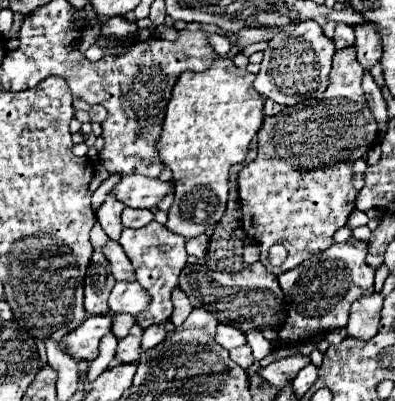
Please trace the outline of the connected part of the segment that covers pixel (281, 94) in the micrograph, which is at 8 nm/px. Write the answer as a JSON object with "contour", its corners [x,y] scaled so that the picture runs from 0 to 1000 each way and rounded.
{"contour":[[[762,55],[737,85],[696,85],[681,100],[676,125],[666,130],[666,155],[646,200],[646,224],[666,234],[666,244],[686,244],[691,254],[716,264],[747,264],[777,244],[813,239],[833,214],[843,135],[843,100],[833,100],[818,85],[813,65],[797,65],[797,55]]]}

